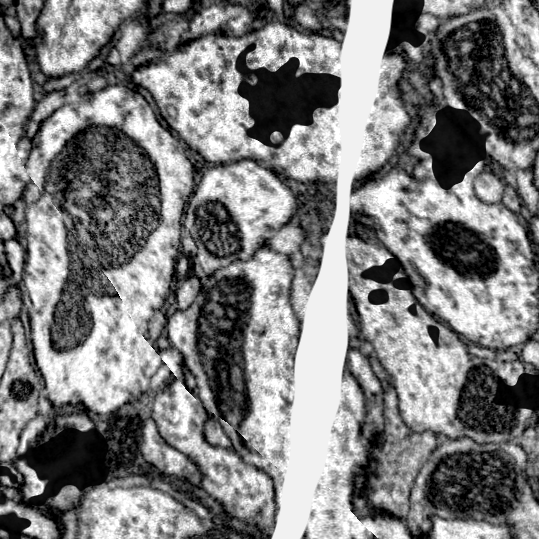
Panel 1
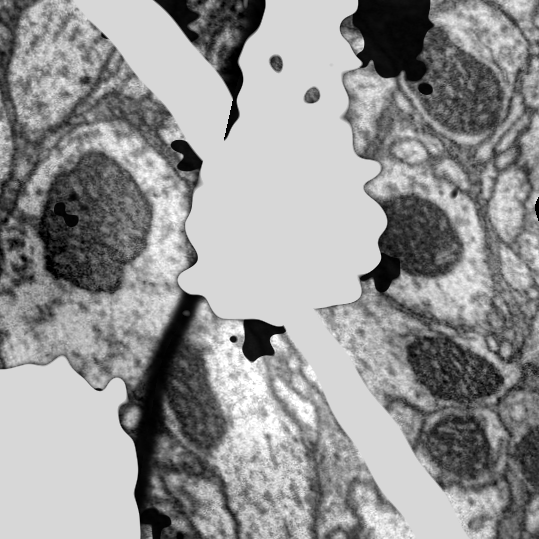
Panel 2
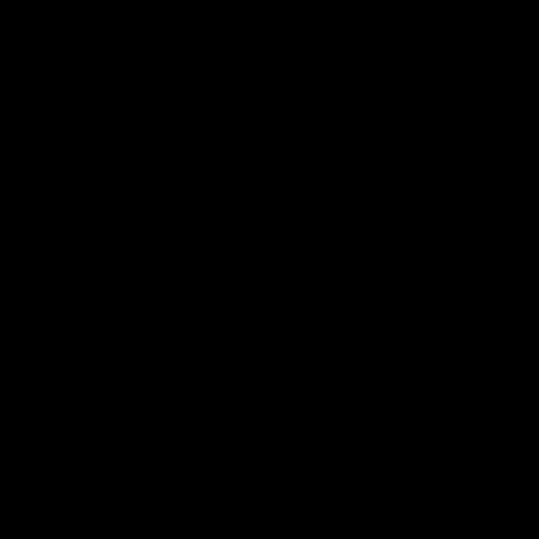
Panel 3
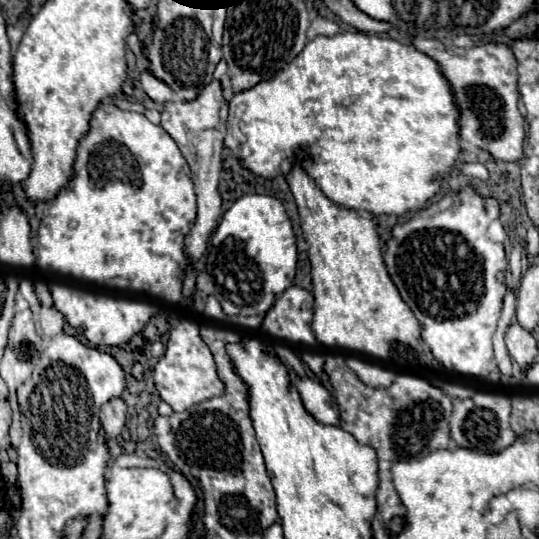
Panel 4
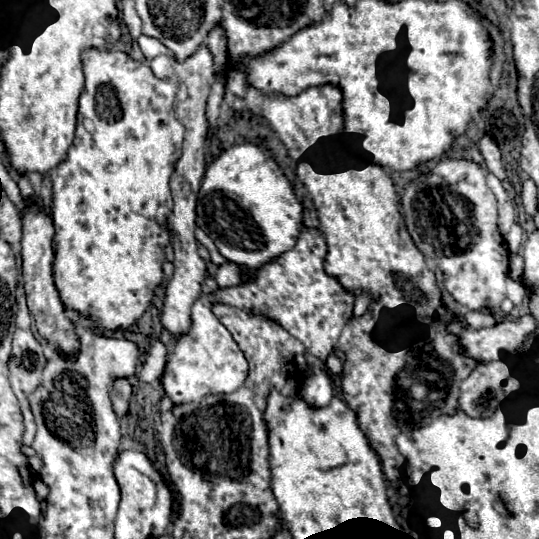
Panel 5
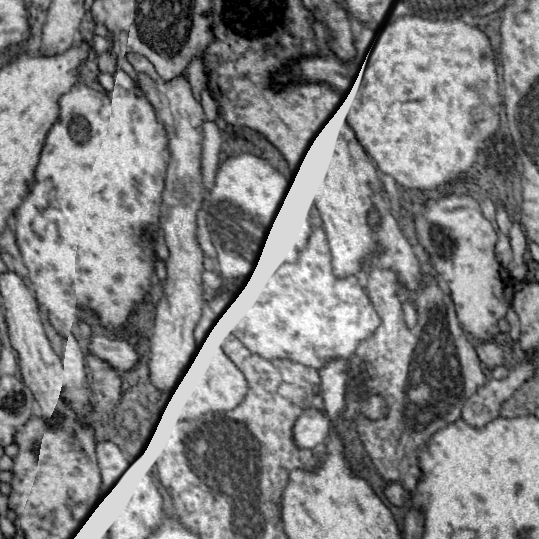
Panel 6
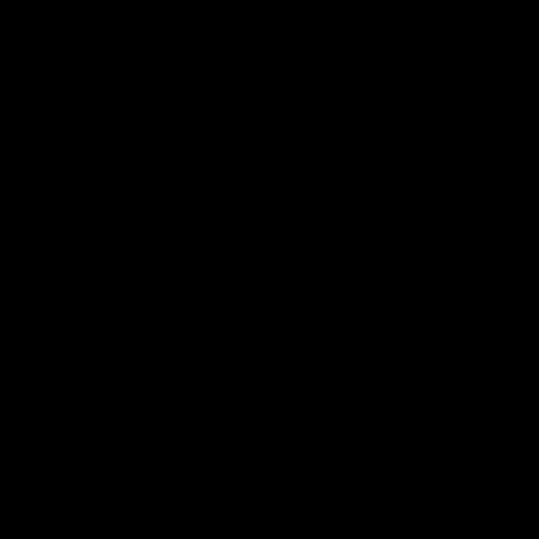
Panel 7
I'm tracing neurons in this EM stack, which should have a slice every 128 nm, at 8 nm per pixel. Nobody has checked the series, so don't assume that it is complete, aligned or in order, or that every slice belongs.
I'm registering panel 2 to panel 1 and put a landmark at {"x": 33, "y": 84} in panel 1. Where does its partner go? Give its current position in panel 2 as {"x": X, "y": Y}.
{"x": 19, "y": 124}

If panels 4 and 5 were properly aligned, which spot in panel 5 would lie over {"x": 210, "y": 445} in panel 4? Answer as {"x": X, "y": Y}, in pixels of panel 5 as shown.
{"x": 208, "y": 440}

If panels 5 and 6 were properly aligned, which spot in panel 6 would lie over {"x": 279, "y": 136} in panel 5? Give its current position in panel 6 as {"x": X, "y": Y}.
{"x": 279, "y": 147}

